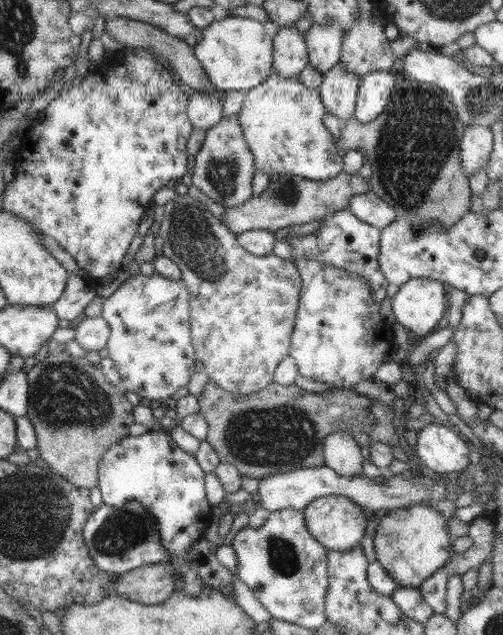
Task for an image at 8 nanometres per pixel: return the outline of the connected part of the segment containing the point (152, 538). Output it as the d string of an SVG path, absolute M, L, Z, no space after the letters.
M130 501L121 508L103 504L84 522L82 536L91 559L93 559L95 565L99 569L102 569L104 573L125 574L143 565L170 560L168 551L161 543L155 518L138 501Z

